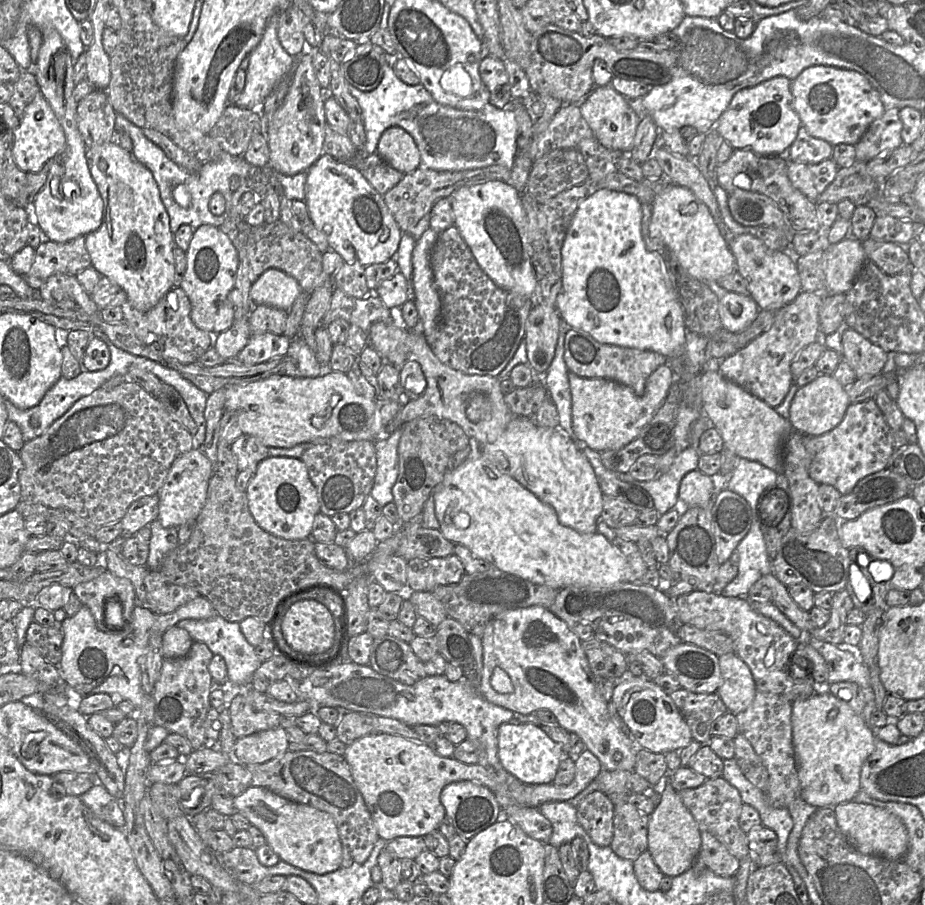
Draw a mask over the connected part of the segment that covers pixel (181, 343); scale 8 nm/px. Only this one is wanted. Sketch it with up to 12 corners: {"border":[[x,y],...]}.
{"border":[[174,286],[124,321],[148,349],[196,363],[212,336],[193,323],[189,297]]}

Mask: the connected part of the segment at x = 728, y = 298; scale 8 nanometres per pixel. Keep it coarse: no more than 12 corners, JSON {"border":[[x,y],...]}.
{"border":[[720,292],[721,328],[745,330],[760,308],[749,295]]}

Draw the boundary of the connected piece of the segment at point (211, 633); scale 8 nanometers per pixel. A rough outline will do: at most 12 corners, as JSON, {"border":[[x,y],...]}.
{"border":[[216,614],[177,625],[225,660],[230,683],[251,686],[262,661],[239,622]]}

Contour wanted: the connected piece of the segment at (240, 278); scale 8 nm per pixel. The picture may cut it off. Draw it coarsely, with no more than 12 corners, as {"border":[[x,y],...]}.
{"border":[[280,219],[230,235],[239,266],[234,320],[256,306],[252,284],[270,268],[311,294],[333,286],[323,253]]}

